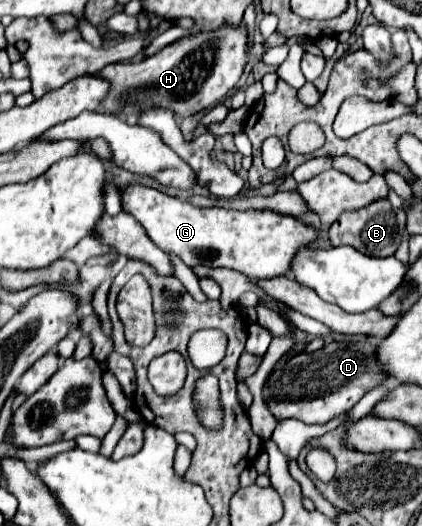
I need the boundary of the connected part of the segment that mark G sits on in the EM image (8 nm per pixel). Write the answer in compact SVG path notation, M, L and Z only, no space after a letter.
M129 185L123 191L123 209L147 229L149 237L165 253L179 255L185 265L227 267L245 273L249 279L273 279L275 275L289 273L295 251L299 247L311 247L319 239L315 227L291 215L273 211L227 211L217 207L201 209L145 185Z

